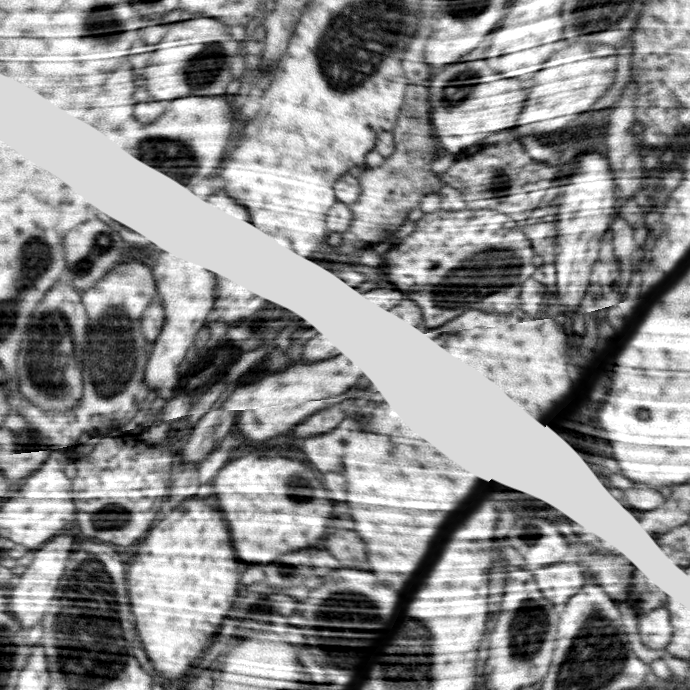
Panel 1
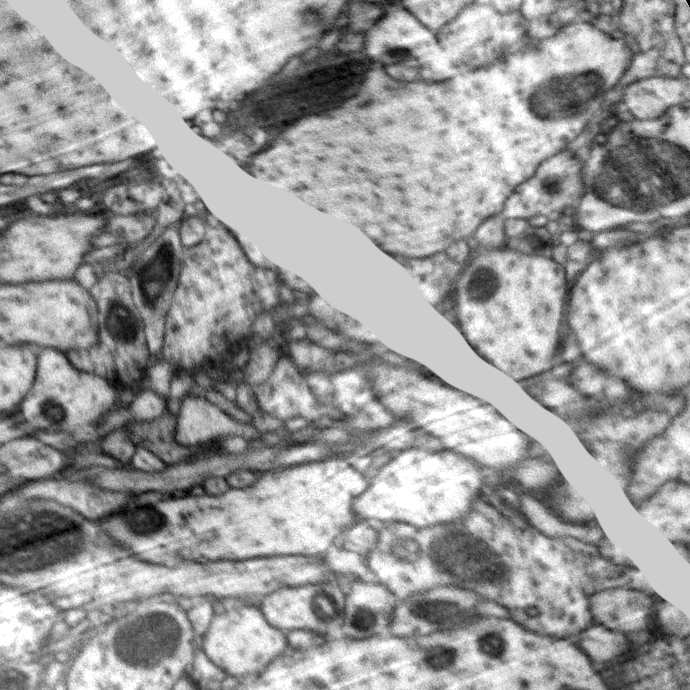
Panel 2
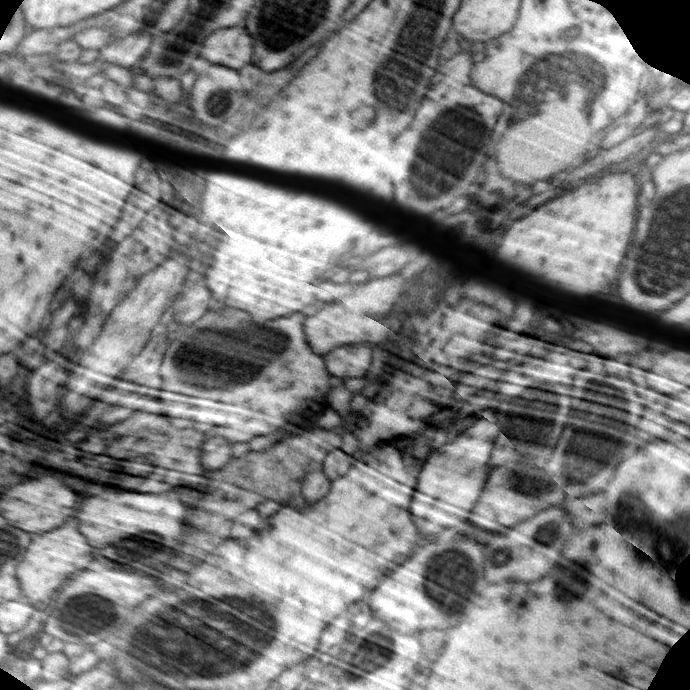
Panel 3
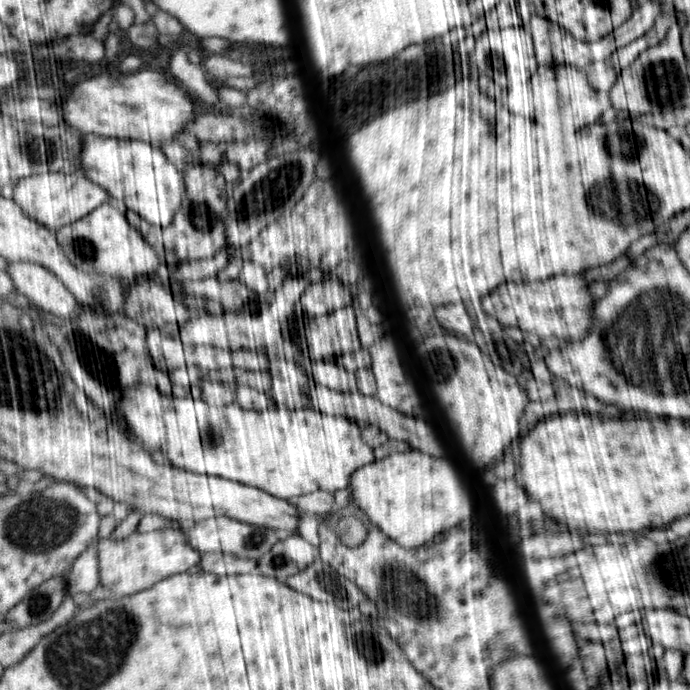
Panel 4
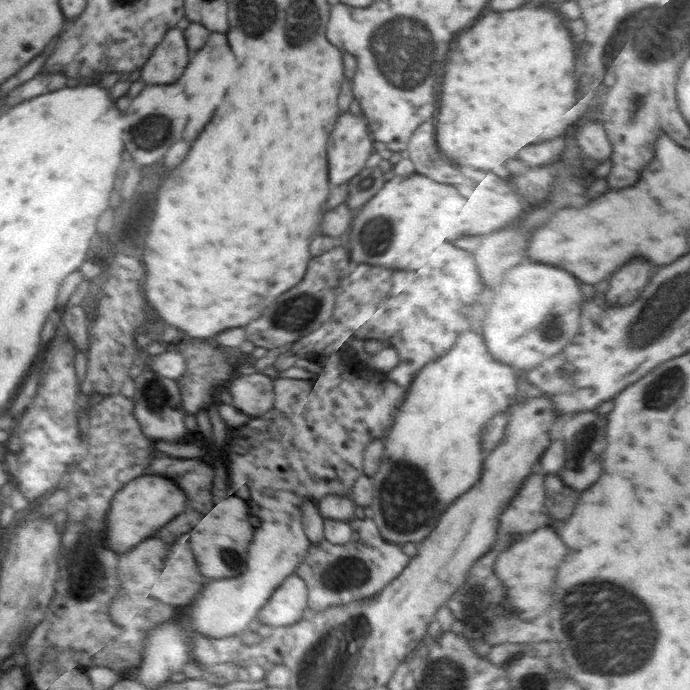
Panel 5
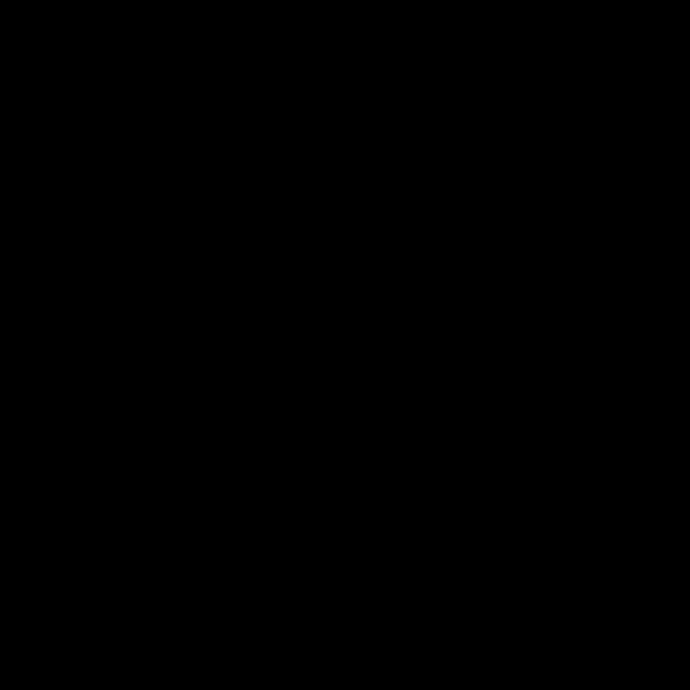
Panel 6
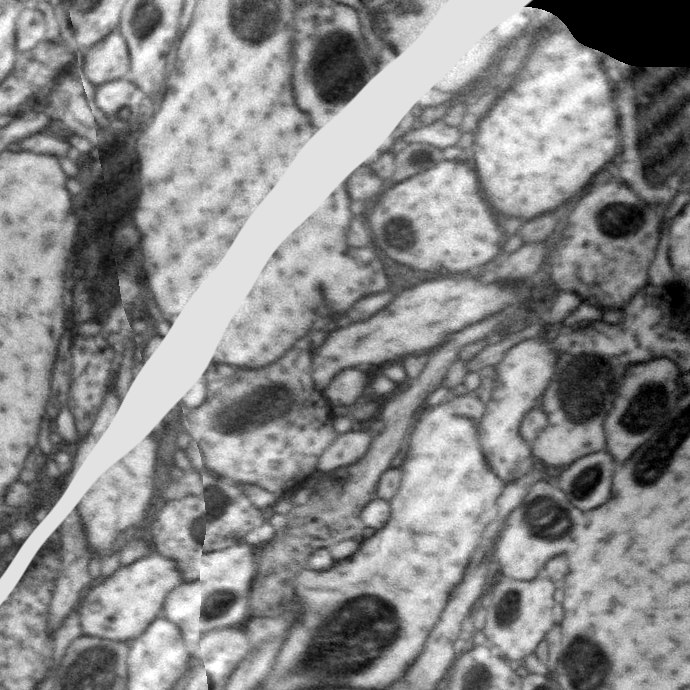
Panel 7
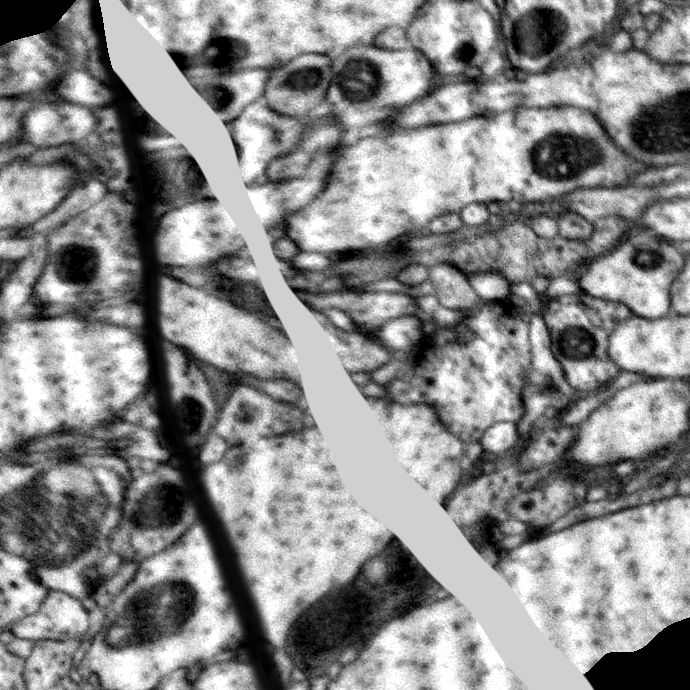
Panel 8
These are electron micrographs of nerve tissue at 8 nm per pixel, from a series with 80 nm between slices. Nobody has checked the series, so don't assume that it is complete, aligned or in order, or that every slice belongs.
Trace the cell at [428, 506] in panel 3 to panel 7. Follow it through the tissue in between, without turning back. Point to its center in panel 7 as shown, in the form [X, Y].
[527, 368]

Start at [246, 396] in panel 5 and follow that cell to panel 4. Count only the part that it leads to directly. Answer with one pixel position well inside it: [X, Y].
[317, 301]

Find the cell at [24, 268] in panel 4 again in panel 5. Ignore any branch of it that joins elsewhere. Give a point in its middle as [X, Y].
[290, 604]

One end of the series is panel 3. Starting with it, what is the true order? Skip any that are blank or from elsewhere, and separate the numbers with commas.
3, 1, 7, 8, 2, 4, 5

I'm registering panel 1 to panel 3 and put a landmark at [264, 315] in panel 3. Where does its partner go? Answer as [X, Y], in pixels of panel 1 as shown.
[466, 309]

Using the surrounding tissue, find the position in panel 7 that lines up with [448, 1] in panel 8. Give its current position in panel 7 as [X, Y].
[549, 621]

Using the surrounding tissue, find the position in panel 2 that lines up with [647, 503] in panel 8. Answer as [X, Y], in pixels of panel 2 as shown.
[61, 173]

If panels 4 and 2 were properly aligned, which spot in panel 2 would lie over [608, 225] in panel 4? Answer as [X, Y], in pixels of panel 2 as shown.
[563, 116]

